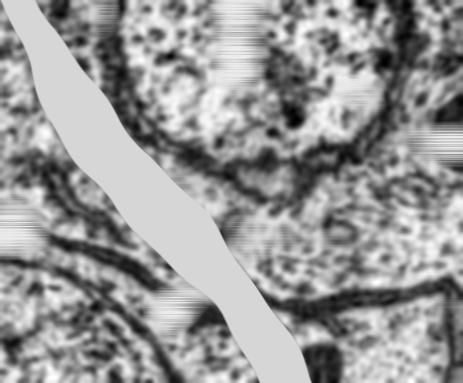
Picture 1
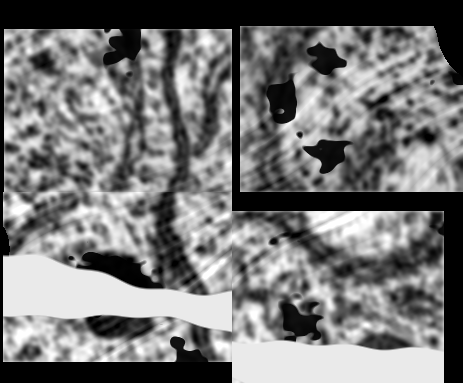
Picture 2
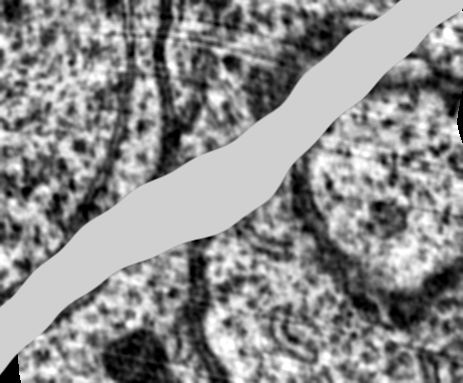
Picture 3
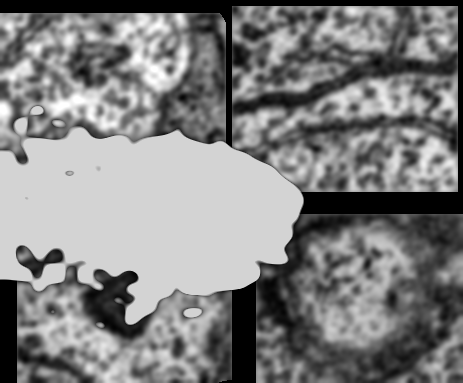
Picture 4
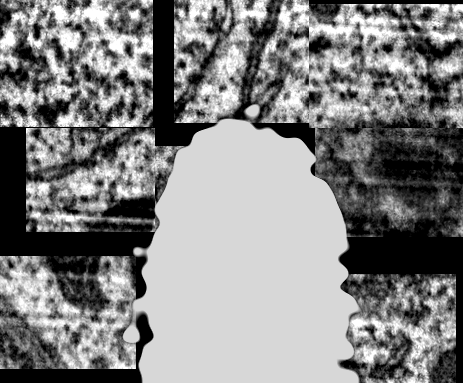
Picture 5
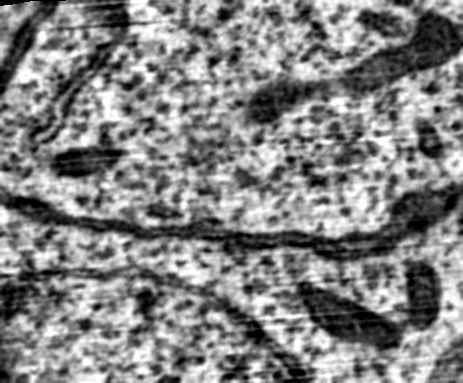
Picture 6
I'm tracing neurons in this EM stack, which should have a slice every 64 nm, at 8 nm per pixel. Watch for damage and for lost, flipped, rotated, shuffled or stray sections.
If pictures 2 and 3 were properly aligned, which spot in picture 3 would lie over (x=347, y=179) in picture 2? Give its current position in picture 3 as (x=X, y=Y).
(x=362, y=236)

